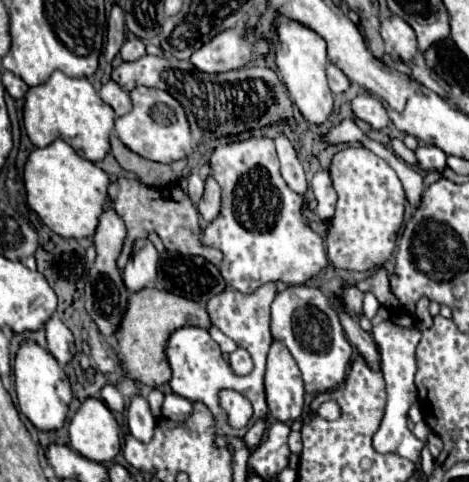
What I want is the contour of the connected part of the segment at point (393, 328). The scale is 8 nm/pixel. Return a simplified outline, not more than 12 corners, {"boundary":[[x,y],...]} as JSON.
{"boundary":[[401,308],[371,322],[387,384],[373,448],[419,462],[425,444],[409,430],[417,398],[421,332]]}

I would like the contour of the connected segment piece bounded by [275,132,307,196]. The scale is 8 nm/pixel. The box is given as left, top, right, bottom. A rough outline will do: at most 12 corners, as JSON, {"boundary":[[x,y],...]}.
{"boundary":[[275,138],[281,176],[305,196],[305,170],[289,138]]}

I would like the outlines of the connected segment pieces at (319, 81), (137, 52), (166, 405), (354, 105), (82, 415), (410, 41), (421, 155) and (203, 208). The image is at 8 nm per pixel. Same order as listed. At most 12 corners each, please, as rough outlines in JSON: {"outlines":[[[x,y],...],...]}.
{"outlines":[[[281,18],[275,64],[311,124],[333,110],[327,44]],[[139,38],[121,46],[123,60],[137,60],[145,54]],[[165,394],[161,416],[183,422],[191,402],[179,394]],[[371,94],[355,96],[355,118],[375,130],[389,122],[383,104]],[[99,398],[69,422],[69,444],[95,462],[119,454],[119,426]],[[399,16],[381,24],[381,36],[403,62],[413,62],[417,40]],[[419,146],[417,166],[443,172],[447,156],[437,146]],[[209,176],[197,204],[201,218],[211,224],[219,216],[221,192]]]}

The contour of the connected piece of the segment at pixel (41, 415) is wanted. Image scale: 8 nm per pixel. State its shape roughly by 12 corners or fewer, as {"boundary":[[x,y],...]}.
{"boundary":[[23,340],[13,374],[21,412],[59,428],[71,402],[63,368]]}

